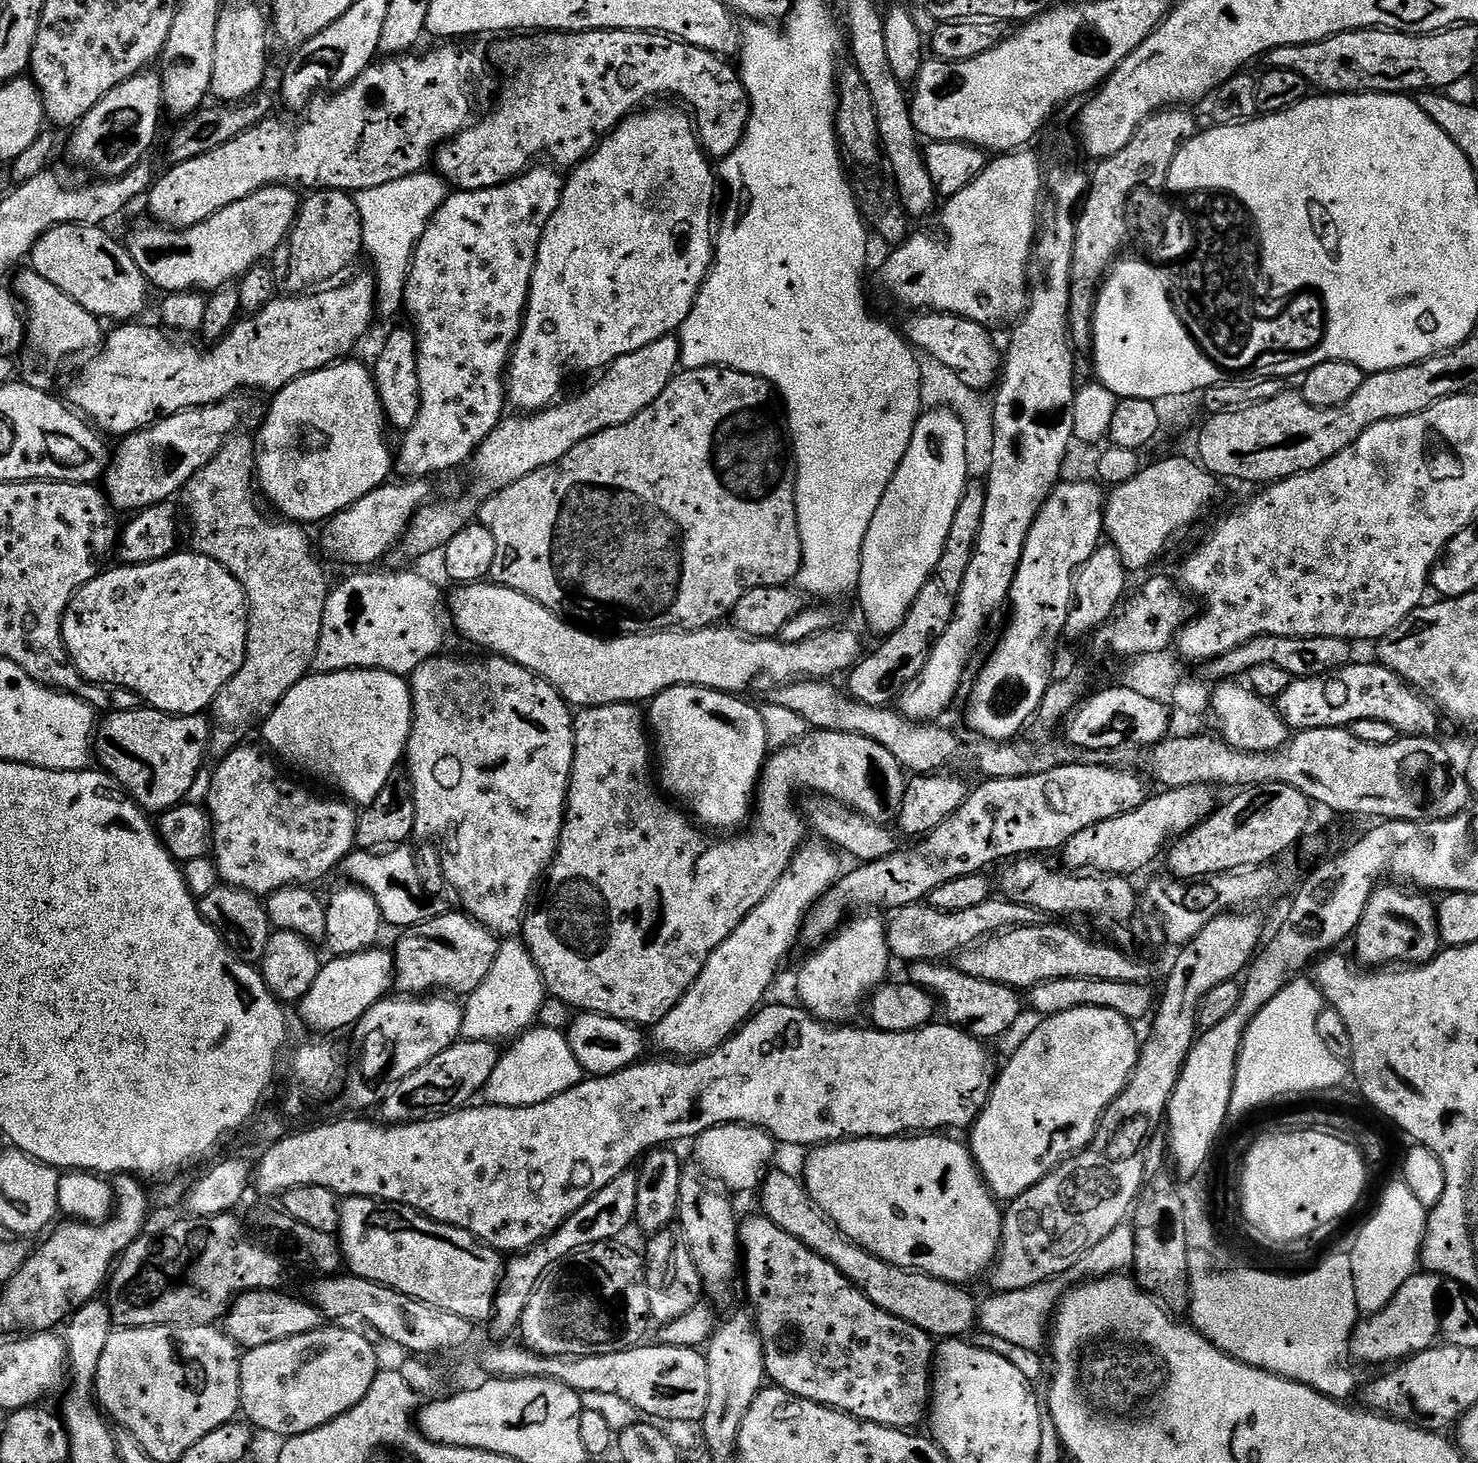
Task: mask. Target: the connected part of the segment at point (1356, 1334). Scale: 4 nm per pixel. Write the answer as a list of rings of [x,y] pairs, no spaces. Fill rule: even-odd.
[[[1420,1270],[1413,1274],[1381,1312],[1371,1313],[1356,1325],[1352,1334],[1351,1359],[1360,1364],[1391,1365],[1433,1347],[1440,1336],[1440,1284],[1441,1277],[1434,1272]]]

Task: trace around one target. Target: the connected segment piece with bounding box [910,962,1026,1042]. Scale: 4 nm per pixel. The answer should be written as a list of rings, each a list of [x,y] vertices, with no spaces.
[[[916,962],[911,965],[911,983],[918,985],[936,997],[942,1016],[947,1023],[959,1026],[976,1039],[992,1042],[995,1036],[1008,1032],[1020,1020],[1026,1004],[1020,1001],[1021,993],[998,982],[986,982],[982,978],[970,978],[962,974],[959,968],[940,962]]]

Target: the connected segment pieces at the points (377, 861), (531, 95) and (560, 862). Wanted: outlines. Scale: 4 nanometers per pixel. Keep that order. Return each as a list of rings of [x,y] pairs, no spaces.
[[[397,846],[383,854],[377,854],[372,850],[353,850],[346,857],[342,865],[342,872],[349,876],[351,883],[358,888],[365,888],[378,902],[380,915],[385,925],[393,924],[399,930],[413,928],[415,924],[421,924],[427,920],[432,920],[438,914],[438,908],[428,901],[428,896],[424,893],[424,884],[420,881],[420,872],[416,869],[416,860],[412,857],[411,847]]]
[[[554,32],[551,34],[532,34],[529,40],[520,40],[524,38],[508,38],[505,44],[500,44],[496,48],[496,60],[500,64],[505,64],[508,68],[521,68],[520,81],[516,84],[516,89],[485,118],[484,121],[473,123],[471,126],[458,133],[453,140],[446,144],[441,144],[434,156],[434,168],[445,184],[453,189],[462,192],[477,192],[483,188],[497,188],[503,184],[508,184],[517,176],[528,171],[530,165],[539,156],[544,156],[549,152],[556,161],[555,167],[560,170],[571,170],[577,168],[588,156],[595,152],[597,146],[625,118],[633,115],[645,107],[655,96],[673,96],[676,100],[685,100],[689,104],[690,115],[696,126],[696,135],[700,138],[700,145],[704,147],[705,152],[713,161],[723,161],[725,156],[735,150],[742,142],[742,138],[748,129],[748,119],[752,114],[752,105],[748,103],[748,92],[744,89],[744,84],[740,80],[740,73],[735,67],[732,68],[727,59],[721,58],[714,52],[707,52],[693,44],[687,44],[681,40],[676,40],[672,36],[661,36],[658,32]]]
[[[607,704],[606,706],[583,709],[575,717],[576,753],[572,763],[572,777],[568,787],[568,806],[564,809],[564,825],[560,835],[560,845],[556,848],[555,860],[548,865],[548,871],[543,877],[538,899],[529,907],[525,915],[522,939],[528,952],[534,958],[534,966],[538,966],[545,989],[551,995],[558,997],[563,1004],[576,1010],[597,1012],[627,1024],[654,1026],[659,1020],[666,1018],[666,1014],[670,1014],[670,1010],[674,1010],[674,1006],[678,1006],[678,1002],[684,997],[686,990],[690,990],[690,986],[698,978],[698,974],[702,974],[710,954],[714,954],[714,950],[718,950],[718,946],[722,946],[722,942],[726,942],[726,938],[730,938],[730,934],[734,934],[734,930],[738,930],[742,918],[746,918],[750,914],[750,910],[754,910],[754,906],[758,906],[758,902],[762,902],[762,898],[766,898],[766,894],[770,894],[770,890],[774,890],[774,886],[778,886],[778,878],[782,878],[782,874],[788,872],[790,862],[796,857],[796,853],[805,847],[804,835],[810,832],[810,828],[805,817],[800,817],[800,812],[796,809],[796,792],[817,792],[817,797],[827,798],[845,809],[855,809],[859,816],[873,820],[875,824],[888,826],[900,815],[908,793],[909,777],[906,775],[906,769],[898,762],[898,758],[894,758],[894,754],[890,754],[890,750],[886,750],[886,746],[878,746],[878,742],[874,742],[870,738],[849,732],[812,730],[796,744],[773,751],[769,755],[764,770],[760,773],[760,783],[756,785],[754,819],[750,824],[752,833],[749,836],[732,834],[727,838],[713,838],[701,831],[679,807],[669,803],[662,795],[661,789],[654,783],[654,756],[650,751],[650,732],[646,727],[645,713],[639,712],[640,710],[635,704]]]

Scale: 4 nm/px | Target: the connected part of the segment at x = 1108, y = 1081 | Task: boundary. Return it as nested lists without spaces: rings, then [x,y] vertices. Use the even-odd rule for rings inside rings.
[[[1086,1006],[1043,1017],[1039,1022],[1017,1046],[1008,1065],[999,1069],[988,1104],[970,1129],[972,1157],[992,1195],[1000,1202],[1018,1199],[1030,1186],[1042,1182],[1042,1178],[1087,1148],[1104,1111],[1124,1093],[1140,1058],[1141,1045],[1138,1040],[1136,1044],[1133,1021],[1114,1014],[1114,1010]]]

